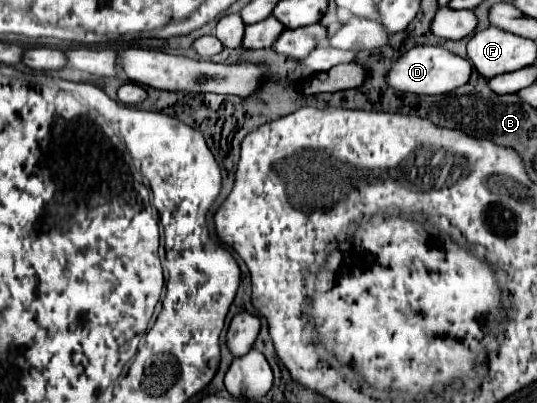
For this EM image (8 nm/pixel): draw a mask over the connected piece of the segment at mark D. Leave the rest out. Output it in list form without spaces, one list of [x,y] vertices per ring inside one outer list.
[[[413,47],[403,53],[397,61],[391,63],[387,71],[387,83],[403,93],[419,93],[419,95],[441,95],[449,93],[469,81],[471,63],[459,55],[449,53],[443,47]]]

